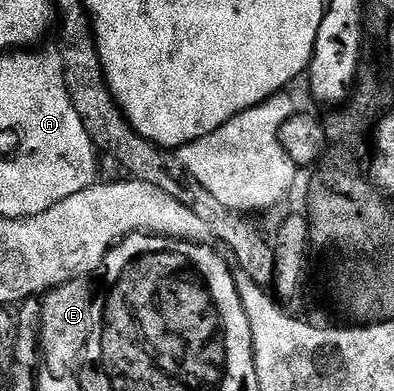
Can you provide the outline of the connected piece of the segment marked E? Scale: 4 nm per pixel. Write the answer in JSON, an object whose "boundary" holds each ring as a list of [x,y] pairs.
{"boundary":[[[78,278],[75,280],[75,282],[69,282],[68,284],[64,286],[57,286],[56,289],[50,292],[45,297],[45,300],[43,302],[46,302],[42,306],[42,334],[40,333],[40,346],[41,349],[44,351],[44,362],[47,366],[56,366],[59,370],[65,371],[65,372],[78,372],[74,370],[78,370],[81,368],[82,365],[85,364],[86,361],[89,360],[90,357],[95,357],[96,354],[96,347],[101,343],[102,340],[102,316],[104,313],[103,307],[100,305],[100,294],[97,294],[96,291],[93,290],[92,287],[90,287],[91,283],[87,281],[87,279],[84,278]]]}

